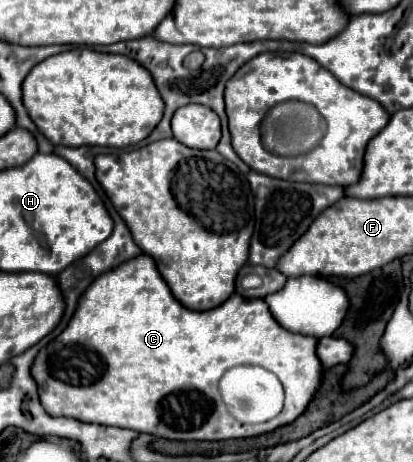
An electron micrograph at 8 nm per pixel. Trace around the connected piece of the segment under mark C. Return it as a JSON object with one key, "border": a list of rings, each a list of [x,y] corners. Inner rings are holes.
{"border":[[[139,255],[103,273],[89,285],[67,329],[41,349],[31,371],[39,385],[41,403],[53,417],[61,415],[85,423],[125,427],[163,439],[221,441],[275,431],[293,423],[307,409],[323,379],[317,341],[317,337],[283,329],[263,299],[245,299],[235,293],[215,309],[191,311],[173,297],[157,271],[155,259],[151,255]],[[235,365],[259,365],[279,377],[285,389],[285,407],[277,417],[259,425],[247,425],[239,423],[227,411],[219,393],[219,379]]]}

